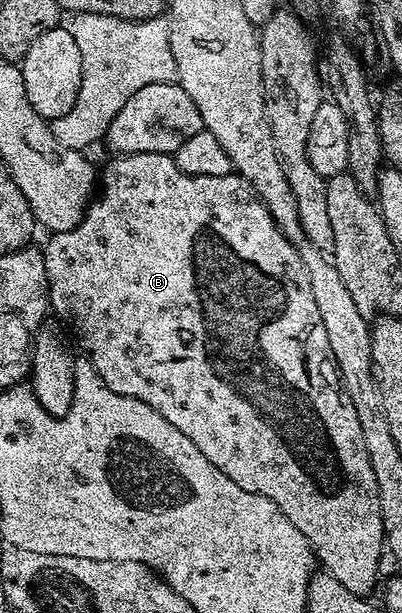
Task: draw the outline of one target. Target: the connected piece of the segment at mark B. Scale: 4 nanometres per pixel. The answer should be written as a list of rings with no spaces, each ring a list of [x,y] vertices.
[[[160,153],[115,154],[113,158],[114,160],[103,171],[101,168],[100,190],[90,206],[86,208],[82,220],[72,229],[53,232],[49,236],[50,240],[47,241],[46,247],[44,246],[46,276],[50,290],[49,310],[53,314],[55,311],[59,315],[55,316],[73,334],[74,331],[78,334],[78,339],[82,342],[83,349],[86,350],[83,351],[85,358],[90,360],[90,364],[94,366],[96,373],[100,373],[104,385],[108,385],[108,389],[112,389],[112,393],[130,395],[134,399],[152,405],[165,419],[172,421],[172,425],[176,425],[176,429],[180,429],[180,433],[184,433],[184,437],[188,437],[188,441],[192,441],[192,445],[196,445],[196,449],[200,449],[200,453],[204,453],[204,457],[208,457],[208,461],[212,461],[212,465],[216,465],[216,469],[220,469],[220,473],[232,477],[232,481],[236,481],[236,485],[240,485],[240,489],[248,489],[248,493],[256,493],[271,499],[280,509],[280,513],[284,513],[284,517],[288,517],[292,521],[292,525],[296,525],[296,529],[300,529],[300,533],[306,535],[307,541],[310,542],[310,548],[314,550],[315,560],[321,566],[323,563],[326,566],[323,568],[332,577],[336,577],[336,581],[340,581],[340,585],[344,585],[344,589],[348,589],[348,593],[356,593],[363,597],[369,596],[371,594],[369,591],[373,589],[374,582],[378,579],[378,566],[382,563],[382,551],[384,555],[382,510],[380,509],[380,493],[376,485],[376,473],[372,473],[372,461],[368,461],[368,449],[364,446],[364,432],[360,430],[360,420],[356,417],[356,409],[352,409],[352,401],[348,401],[348,393],[342,389],[342,377],[338,374],[338,366],[334,364],[332,345],[328,345],[328,332],[324,329],[320,309],[316,306],[316,297],[312,297],[312,285],[308,281],[308,273],[304,269],[302,258],[298,255],[297,246],[287,239],[286,234],[276,225],[272,213],[268,213],[268,209],[262,204],[261,199],[254,194],[254,190],[237,173],[221,175],[220,177],[189,175],[177,167],[173,155],[161,155]]]

